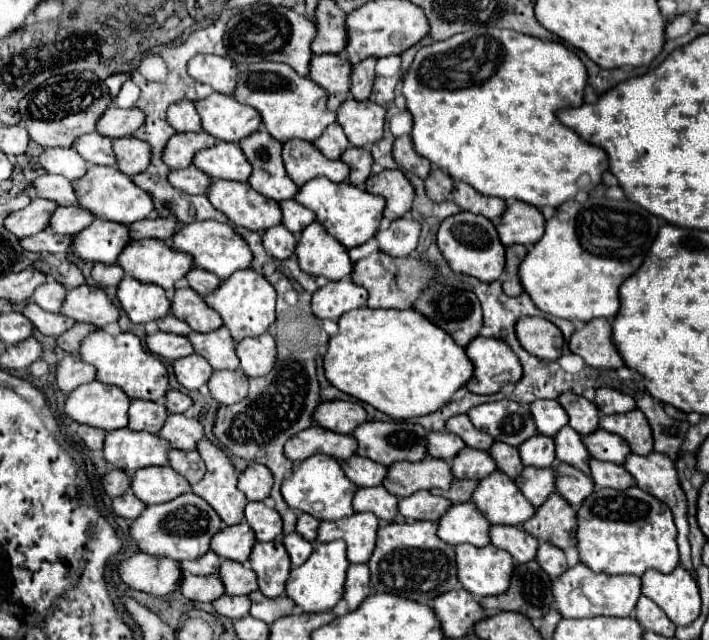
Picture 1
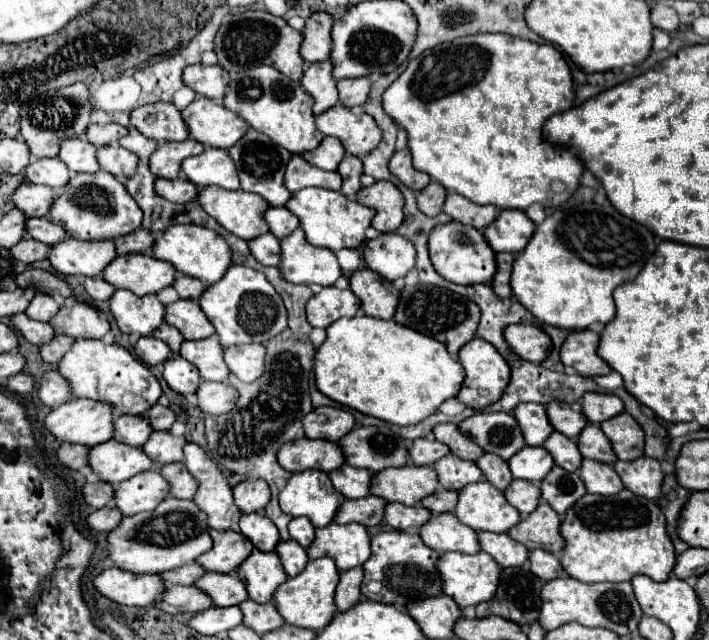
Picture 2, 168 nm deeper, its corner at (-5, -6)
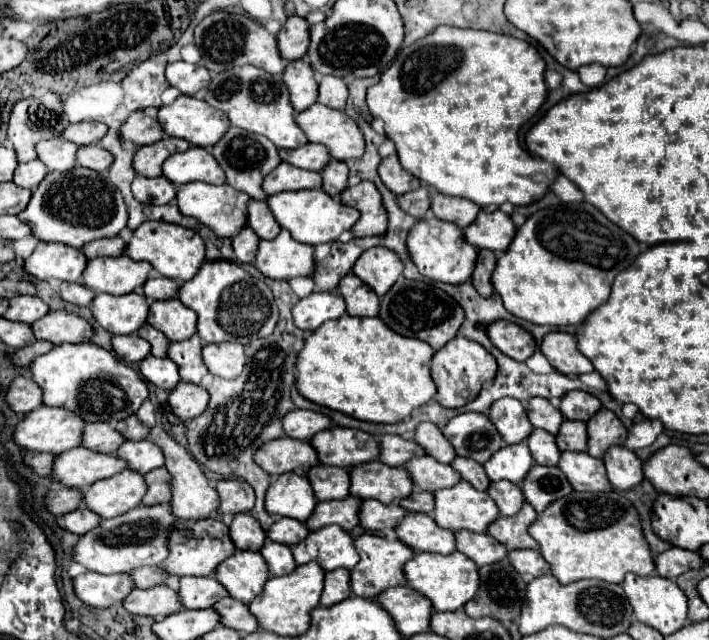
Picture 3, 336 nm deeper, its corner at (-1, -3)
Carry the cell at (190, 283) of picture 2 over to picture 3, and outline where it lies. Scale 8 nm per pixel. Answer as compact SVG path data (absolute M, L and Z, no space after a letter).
M168 277L148 279L142 289L144 289L144 297L148 299L170 299L170 297L176 297L178 293L178 285Z

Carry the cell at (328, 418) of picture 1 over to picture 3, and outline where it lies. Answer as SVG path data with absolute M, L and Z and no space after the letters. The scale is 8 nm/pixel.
M294 409L286 413L286 417L282 419L284 435L292 439L300 439L300 441L310 441L312 435L328 429L330 425L332 421L326 415L316 411L304 411L304 409Z

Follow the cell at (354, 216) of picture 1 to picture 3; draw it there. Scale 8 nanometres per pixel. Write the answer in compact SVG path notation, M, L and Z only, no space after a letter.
M304 189L304 191L284 191L278 195L270 195L266 199L276 223L282 229L288 229L292 237L302 237L302 243L318 245L318 243L330 243L340 233L348 231L360 217L360 213L352 207L342 205L338 199L330 197L322 189Z

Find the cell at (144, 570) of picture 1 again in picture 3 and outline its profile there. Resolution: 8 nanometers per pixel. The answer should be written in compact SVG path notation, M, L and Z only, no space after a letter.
M82 573L74 581L76 597L88 607L110 607L120 603L134 589L130 577L122 575L100 575L100 573Z

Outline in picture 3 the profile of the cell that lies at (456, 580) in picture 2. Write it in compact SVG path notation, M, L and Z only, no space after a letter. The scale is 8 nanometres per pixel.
M454 551L450 555L438 555L438 553L422 553L414 555L406 565L404 565L404 577L406 577L406 587L422 593L424 597L430 599L434 611L456 611L464 603L468 603L480 585L478 569L474 561L464 557L462 553Z

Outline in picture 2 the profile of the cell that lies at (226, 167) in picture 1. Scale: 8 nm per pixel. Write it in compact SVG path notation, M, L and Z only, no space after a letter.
M206 148L202 154L186 158L182 162L182 172L190 182L198 188L204 186L222 186L226 190L238 190L238 170L234 168L234 160L230 154L220 148Z

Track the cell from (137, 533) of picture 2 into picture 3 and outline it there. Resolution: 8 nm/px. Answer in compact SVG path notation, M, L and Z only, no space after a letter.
M152 505L152 507L134 507L130 509L128 513L124 515L118 515L118 517L112 517L112 519L102 519L98 523L98 527L94 527L92 531L88 531L86 535L82 535L78 539L78 543L74 545L74 551L72 551L72 561L84 565L88 571L94 571L94 573L128 573L136 567L144 567L144 565L160 565L166 557L168 557L168 547L166 547L166 541L168 541L168 533L174 525L174 515L170 513L170 505Z

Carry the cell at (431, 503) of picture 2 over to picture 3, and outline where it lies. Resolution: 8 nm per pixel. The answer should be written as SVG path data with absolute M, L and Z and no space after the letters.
M414 489L408 497L400 499L400 505L412 513L430 513L434 509L434 497L428 491L418 493L418 489Z

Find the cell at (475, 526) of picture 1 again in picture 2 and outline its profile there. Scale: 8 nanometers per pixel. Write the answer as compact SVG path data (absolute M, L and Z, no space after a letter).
M434 514L422 528L420 536L426 546L444 554L444 552L480 552L478 532L466 528L454 514Z

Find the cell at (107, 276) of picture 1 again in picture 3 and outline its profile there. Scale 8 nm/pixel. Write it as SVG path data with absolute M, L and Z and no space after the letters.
M60 283L58 295L62 301L72 303L72 305L80 305L80 307L88 307L94 299L94 293L80 283Z

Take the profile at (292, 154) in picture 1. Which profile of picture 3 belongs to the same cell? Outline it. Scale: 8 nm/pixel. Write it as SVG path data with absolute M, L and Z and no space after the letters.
M280 163L272 173L268 173L262 181L262 189L266 195L274 195L280 191L300 191L300 189L318 189L322 185L320 173L298 169L288 163Z

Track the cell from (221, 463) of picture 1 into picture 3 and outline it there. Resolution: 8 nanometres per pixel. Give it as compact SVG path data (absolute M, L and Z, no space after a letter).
M152 427L150 429L150 435L148 435L150 441L154 441L162 453L164 453L164 467L168 469L168 473L172 475L172 481L170 481L170 489L172 489L172 499L170 499L170 509L176 517L180 519L204 519L204 517L210 517L218 505L220 505L220 497L216 493L216 489L212 489L208 485L208 479L204 477L202 473L202 467L194 461L194 457L182 447L178 445L166 431L162 431L160 427Z

